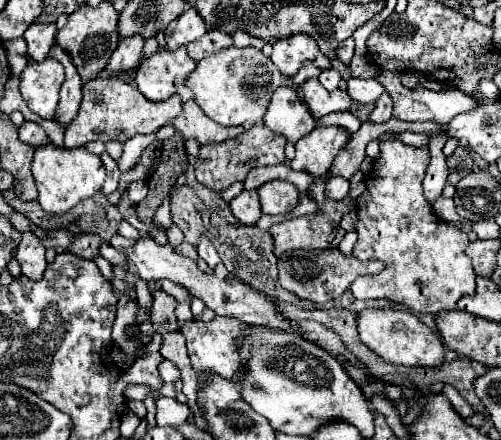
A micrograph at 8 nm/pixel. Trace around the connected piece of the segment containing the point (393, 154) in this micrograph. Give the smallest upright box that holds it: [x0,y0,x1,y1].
[350,139,476,313]

